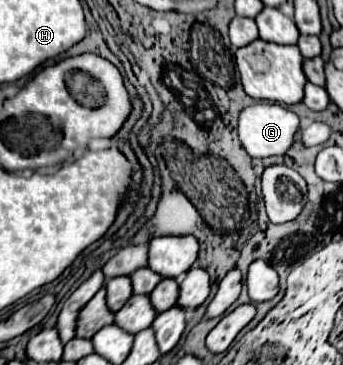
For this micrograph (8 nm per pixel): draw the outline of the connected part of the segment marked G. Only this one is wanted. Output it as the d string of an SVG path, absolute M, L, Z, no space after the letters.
M257 103L243 109L243 113L239 115L239 141L251 157L263 159L273 155L285 155L295 143L295 135L299 133L299 127L301 121L291 109L281 107L277 103Z

